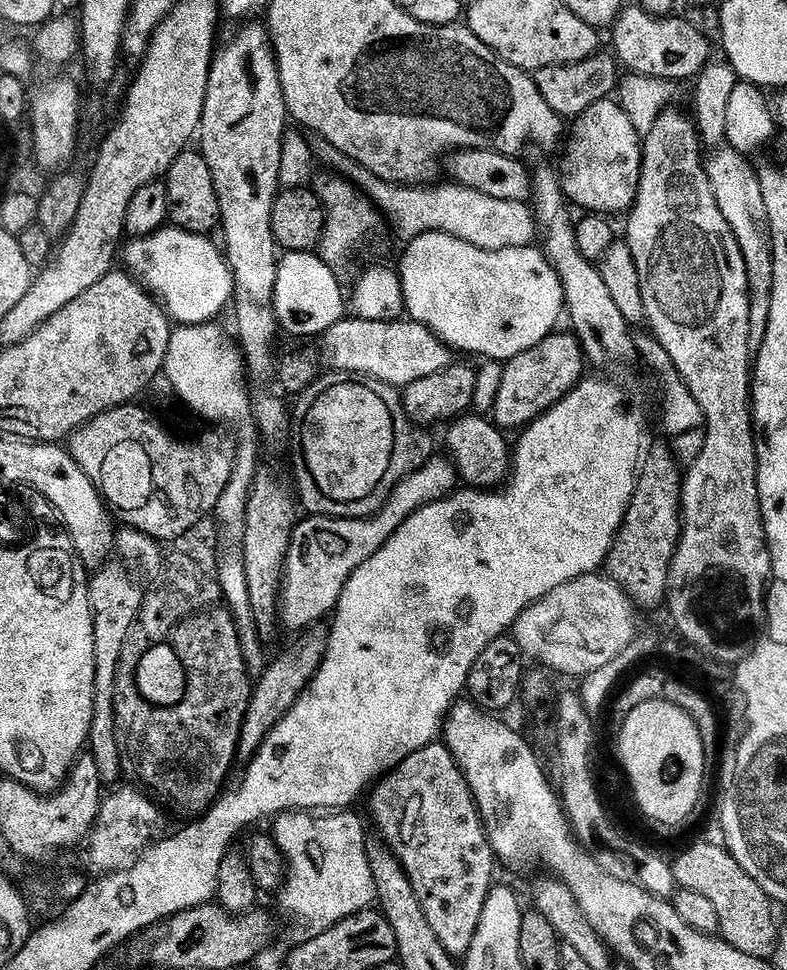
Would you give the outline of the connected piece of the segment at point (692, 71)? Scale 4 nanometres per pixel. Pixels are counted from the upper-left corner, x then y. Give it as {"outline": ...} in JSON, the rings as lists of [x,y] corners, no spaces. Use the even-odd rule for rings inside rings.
{"outline":[[[628,6],[621,12],[611,29],[612,44],[616,47],[615,59],[621,65],[624,63],[629,73],[673,82],[691,81],[710,63],[709,37],[690,26],[685,18],[668,19],[639,6]]]}

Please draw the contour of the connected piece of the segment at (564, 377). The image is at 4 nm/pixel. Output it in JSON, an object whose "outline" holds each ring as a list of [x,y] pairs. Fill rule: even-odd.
{"outline":[[[555,332],[503,367],[503,378],[494,402],[492,420],[501,431],[520,430],[552,408],[580,383],[585,375],[586,357],[580,341],[570,332]]]}

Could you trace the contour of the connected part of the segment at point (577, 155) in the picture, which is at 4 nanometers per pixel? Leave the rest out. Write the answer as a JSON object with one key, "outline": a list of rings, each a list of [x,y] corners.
{"outline":[[[607,98],[593,104],[580,116],[575,117],[573,124],[576,125],[573,128],[571,125],[570,135],[567,137],[568,153],[564,156],[564,168],[562,167],[564,193],[577,209],[585,208],[583,211],[588,214],[613,214],[612,212],[626,211],[641,195],[640,167],[643,169],[646,164],[646,152],[643,147],[640,149],[642,139],[635,130],[634,123],[615,99]]]}

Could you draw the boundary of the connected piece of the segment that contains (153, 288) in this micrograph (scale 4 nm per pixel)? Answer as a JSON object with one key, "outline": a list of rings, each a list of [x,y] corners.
{"outline":[[[175,226],[131,241],[127,271],[135,276],[177,325],[207,324],[217,319],[224,307],[233,303],[236,278],[221,245],[207,235],[199,236]]]}

